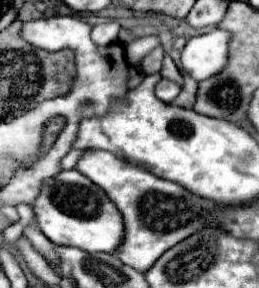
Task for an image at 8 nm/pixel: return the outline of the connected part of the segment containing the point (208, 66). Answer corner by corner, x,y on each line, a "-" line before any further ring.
219,28
189,38
181,52
183,70
195,80
211,78
211,74
217,74
225,66
227,42
229,34

